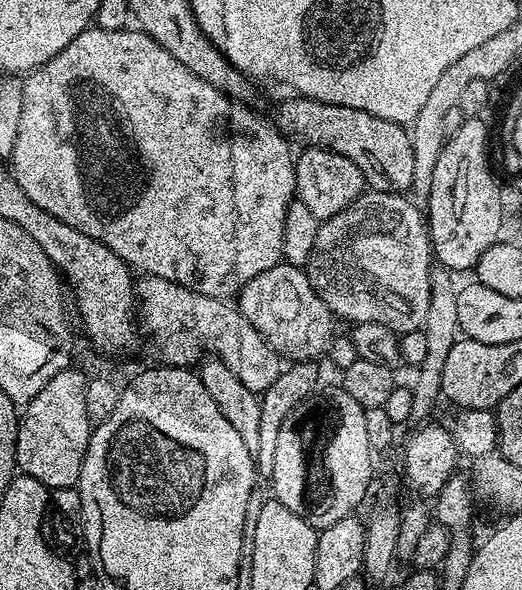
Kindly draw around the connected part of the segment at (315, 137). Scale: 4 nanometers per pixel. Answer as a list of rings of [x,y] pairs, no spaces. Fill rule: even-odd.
[[[297,95],[296,100],[284,100],[274,115],[274,123],[283,136],[300,146],[310,148],[326,148],[336,152],[344,160],[354,162],[358,170],[362,170],[367,187],[378,192],[407,193],[414,178],[414,146],[409,129],[403,124],[395,124],[386,118],[378,118],[378,114],[366,114],[366,110],[354,110],[350,106],[334,106],[326,102],[310,100],[306,96]]]

